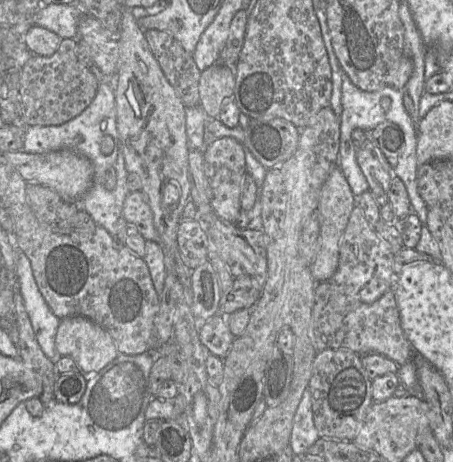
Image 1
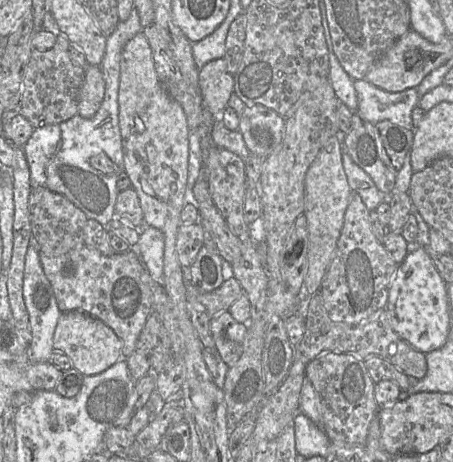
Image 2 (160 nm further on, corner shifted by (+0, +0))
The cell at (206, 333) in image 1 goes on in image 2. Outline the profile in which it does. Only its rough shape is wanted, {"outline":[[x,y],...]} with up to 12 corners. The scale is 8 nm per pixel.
{"outline":[[226,311],[210,319],[225,368],[242,355],[247,324]]}

